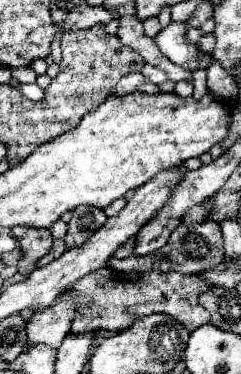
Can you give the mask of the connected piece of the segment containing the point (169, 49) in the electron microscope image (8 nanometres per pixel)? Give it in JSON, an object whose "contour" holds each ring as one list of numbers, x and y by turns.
{"contour":[[171,22,167,28,163,28,155,44,163,52,165,58,169,58,173,64,179,64,185,70,199,70,199,68,209,68,211,56,199,54,197,46,191,44,185,36,185,22]]}

